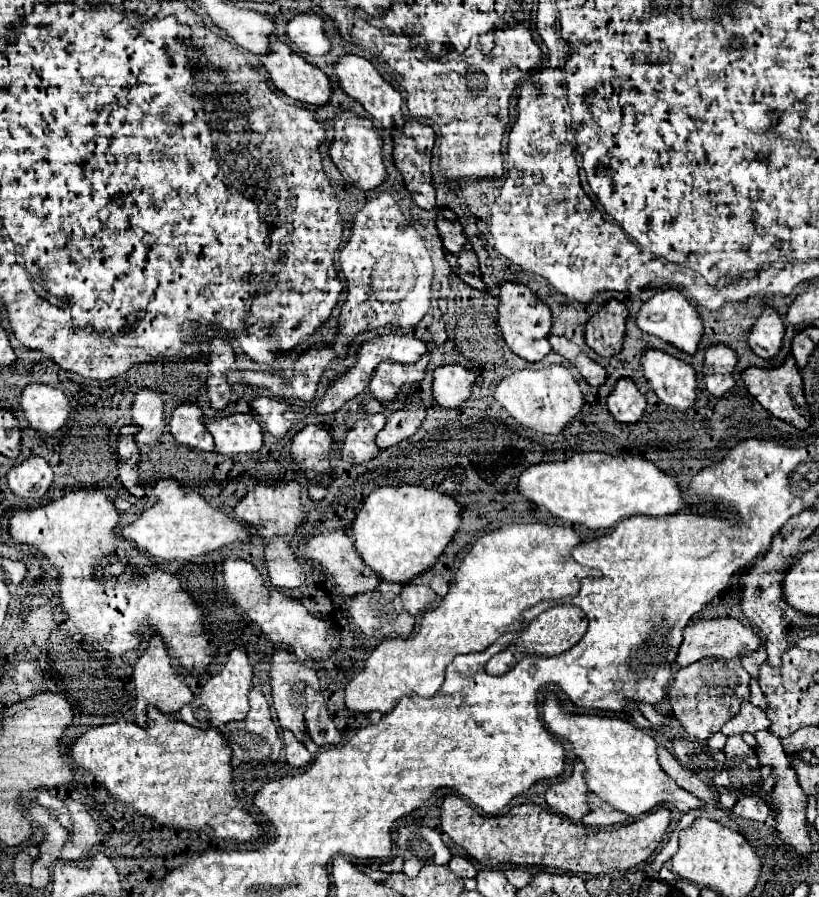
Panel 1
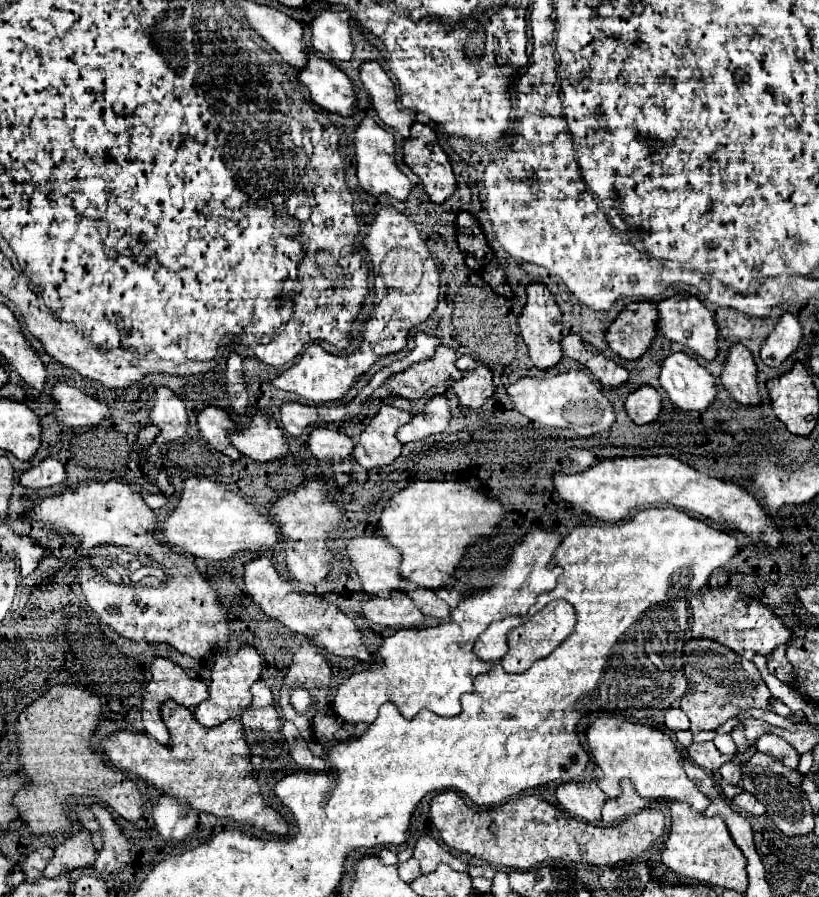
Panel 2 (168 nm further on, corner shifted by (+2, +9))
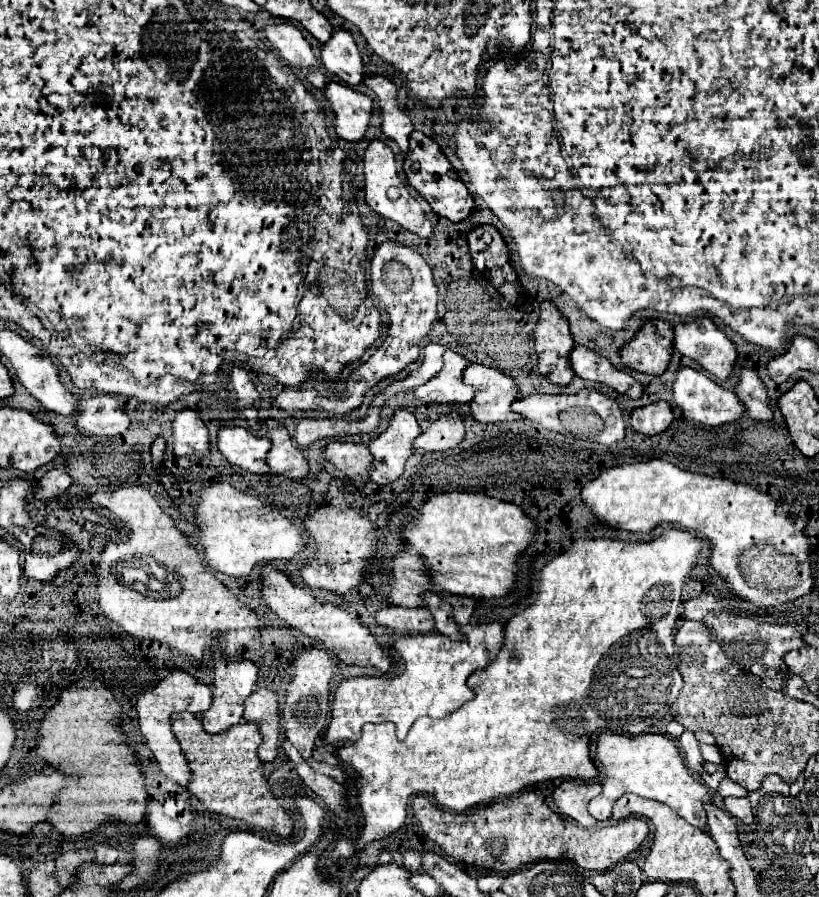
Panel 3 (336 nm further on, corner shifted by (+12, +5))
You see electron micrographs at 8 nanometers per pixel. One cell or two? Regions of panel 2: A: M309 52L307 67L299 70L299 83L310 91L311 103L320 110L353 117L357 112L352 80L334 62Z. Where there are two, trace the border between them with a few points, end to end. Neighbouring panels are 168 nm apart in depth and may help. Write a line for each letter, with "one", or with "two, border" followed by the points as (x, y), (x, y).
A: one

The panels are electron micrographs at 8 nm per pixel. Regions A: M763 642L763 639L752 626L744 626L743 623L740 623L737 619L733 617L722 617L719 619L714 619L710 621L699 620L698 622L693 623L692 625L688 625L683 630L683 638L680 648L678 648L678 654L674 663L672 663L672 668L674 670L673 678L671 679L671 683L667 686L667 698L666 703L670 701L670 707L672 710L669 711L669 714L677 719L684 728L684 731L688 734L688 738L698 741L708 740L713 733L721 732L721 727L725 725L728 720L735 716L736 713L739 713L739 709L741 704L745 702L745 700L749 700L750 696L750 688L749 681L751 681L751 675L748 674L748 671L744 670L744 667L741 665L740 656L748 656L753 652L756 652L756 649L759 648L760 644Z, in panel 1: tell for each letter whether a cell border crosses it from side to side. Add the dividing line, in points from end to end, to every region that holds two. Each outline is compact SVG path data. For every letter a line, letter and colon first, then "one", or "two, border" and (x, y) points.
A: two, border (738, 658), (736, 656), (730, 658), (704, 657), (674, 671)

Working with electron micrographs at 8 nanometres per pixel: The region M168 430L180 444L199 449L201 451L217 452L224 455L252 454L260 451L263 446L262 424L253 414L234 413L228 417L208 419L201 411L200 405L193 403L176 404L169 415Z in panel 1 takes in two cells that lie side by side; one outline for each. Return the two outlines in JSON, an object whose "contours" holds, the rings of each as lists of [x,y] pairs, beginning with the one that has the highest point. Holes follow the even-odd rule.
{"contours":[[[[176,404],[169,417],[167,428],[178,443],[201,451],[215,452],[213,437],[203,423],[205,415],[200,405]]],[[[234,413],[212,421],[203,417],[203,423],[212,434],[217,453],[229,456],[252,454],[263,446],[262,424],[253,414]]]]}

